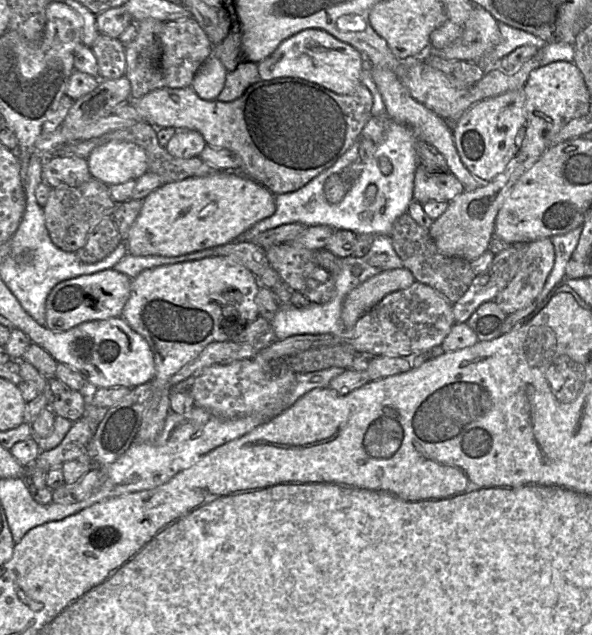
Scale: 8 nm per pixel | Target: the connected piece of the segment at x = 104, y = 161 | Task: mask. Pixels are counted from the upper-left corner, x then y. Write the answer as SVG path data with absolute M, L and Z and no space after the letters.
M111 141L98 146L87 163L91 176L108 186L137 180L148 171L146 153L131 142Z

